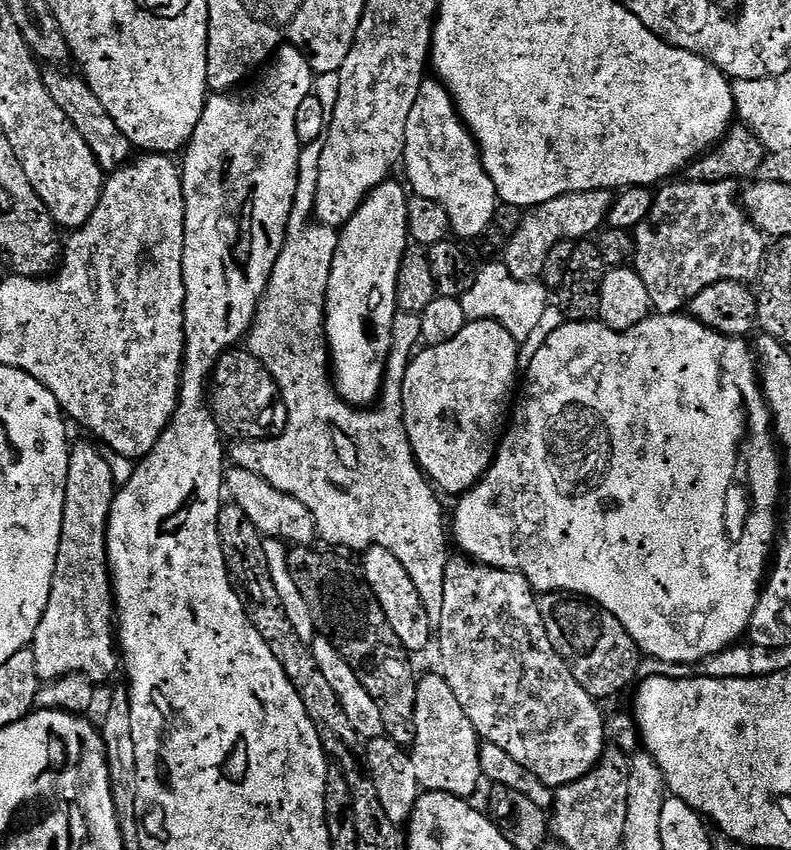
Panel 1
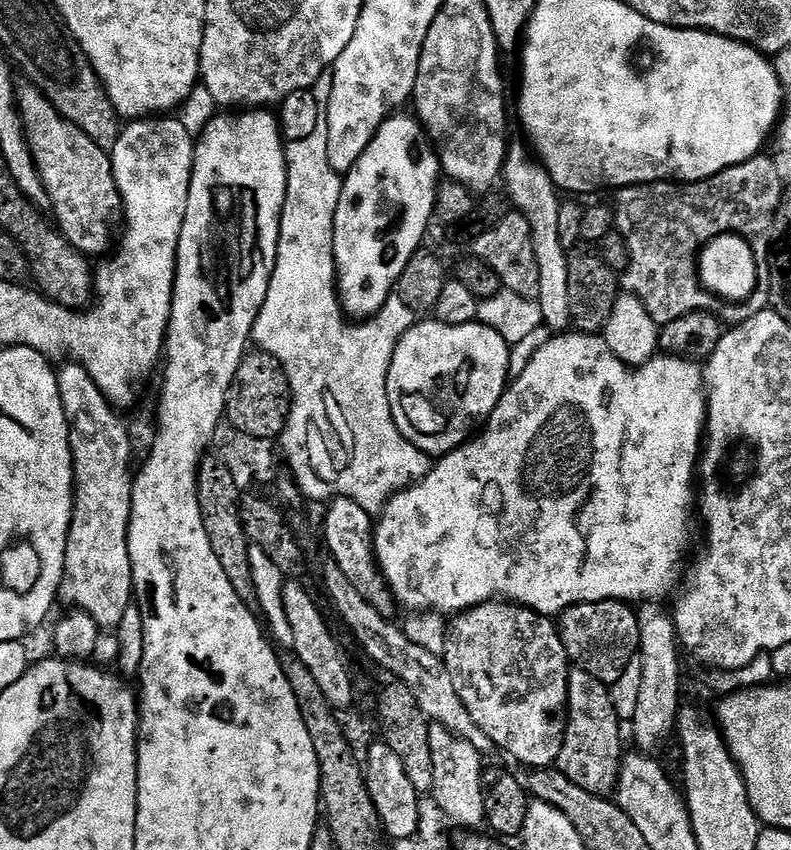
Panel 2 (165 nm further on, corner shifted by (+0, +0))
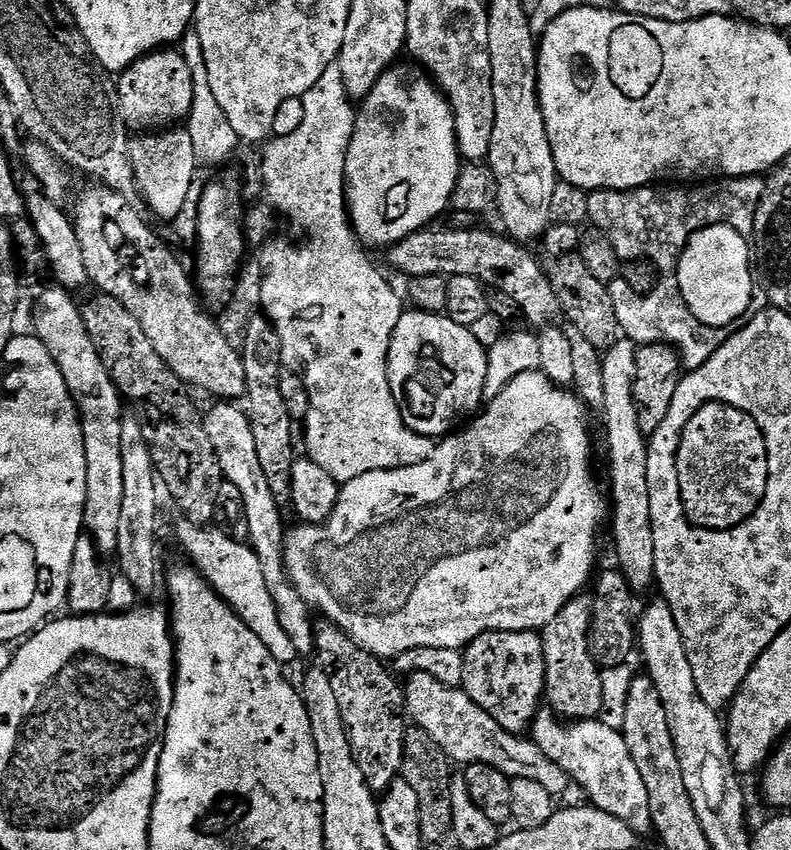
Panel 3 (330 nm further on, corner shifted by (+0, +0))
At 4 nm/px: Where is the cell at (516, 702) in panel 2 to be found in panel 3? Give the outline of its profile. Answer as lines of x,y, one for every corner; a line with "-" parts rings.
539,631
531,632
483,632
468,643
462,652
465,676
462,689
478,706
494,718
499,726
515,734
524,734
532,727
533,720
541,711
546,693
546,654
544,638

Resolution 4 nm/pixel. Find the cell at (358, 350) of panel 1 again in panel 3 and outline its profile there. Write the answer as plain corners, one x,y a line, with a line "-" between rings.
403,64
389,68
370,95
363,97
361,104
364,105
359,105
348,147
346,207
357,241
369,249
387,250
410,234
427,229
435,216
449,211
452,191
462,167
454,114
448,99
419,67

